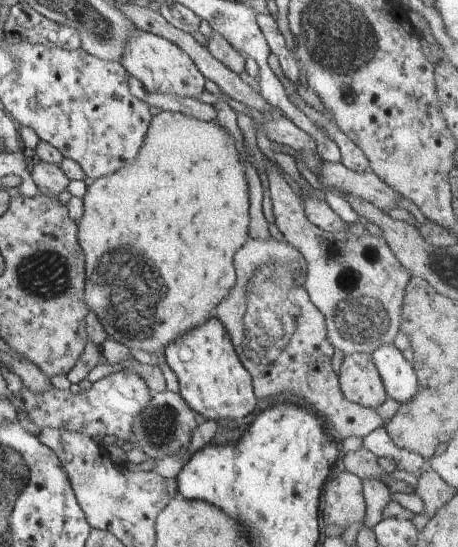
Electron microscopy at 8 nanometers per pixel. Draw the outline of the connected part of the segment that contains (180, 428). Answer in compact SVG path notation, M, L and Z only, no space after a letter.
M169 390L154 393L149 404L134 420L133 444L154 460L177 454L183 446L189 444L193 430L198 427L198 420L193 411L180 394Z

